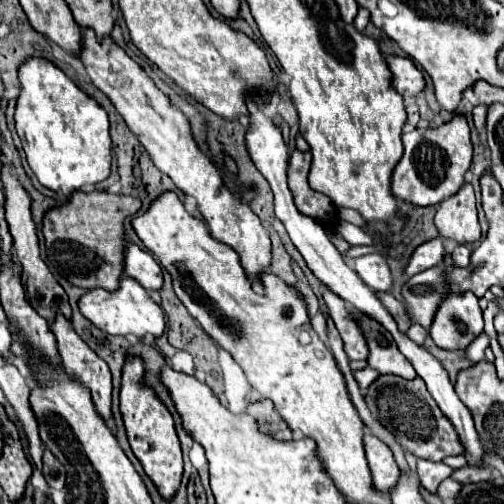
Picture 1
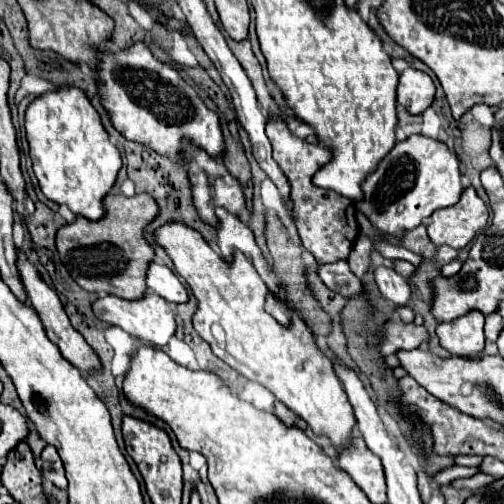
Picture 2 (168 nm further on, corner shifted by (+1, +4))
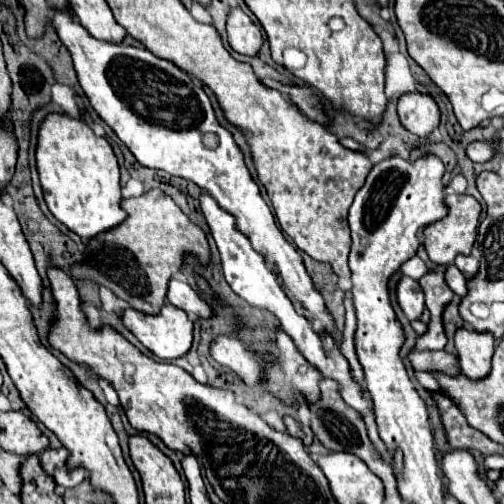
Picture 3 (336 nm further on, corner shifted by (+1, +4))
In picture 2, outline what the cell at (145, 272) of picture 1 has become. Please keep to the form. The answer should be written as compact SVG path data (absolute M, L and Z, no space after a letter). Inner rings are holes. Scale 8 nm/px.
M155 260L147 266L147 288L167 302L187 302L187 290L181 280L165 264Z

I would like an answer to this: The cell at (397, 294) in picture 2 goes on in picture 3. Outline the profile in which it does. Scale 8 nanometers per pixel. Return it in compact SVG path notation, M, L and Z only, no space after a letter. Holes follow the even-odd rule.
M403 276L397 286L397 298L399 298L399 306L403 308L403 312L409 320L421 318L421 314L425 310L425 298L423 298L423 290L417 280Z

